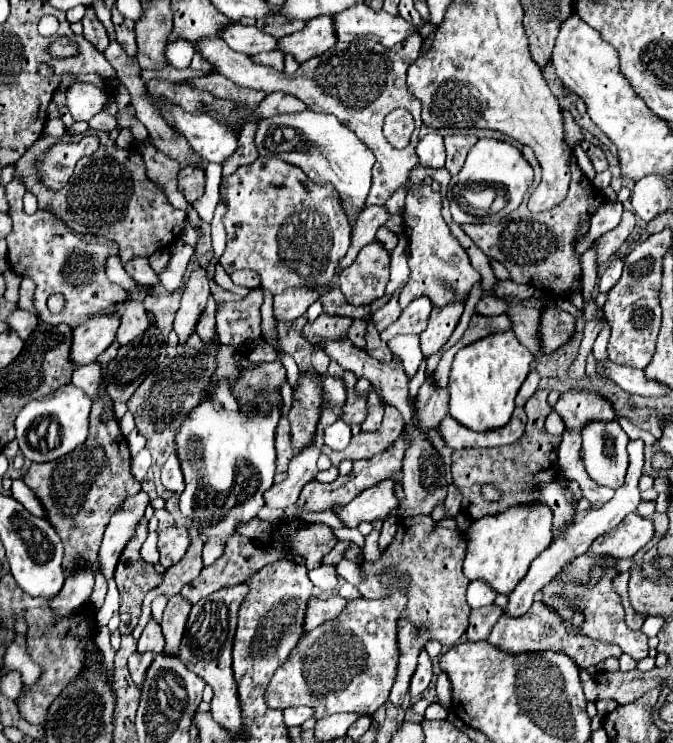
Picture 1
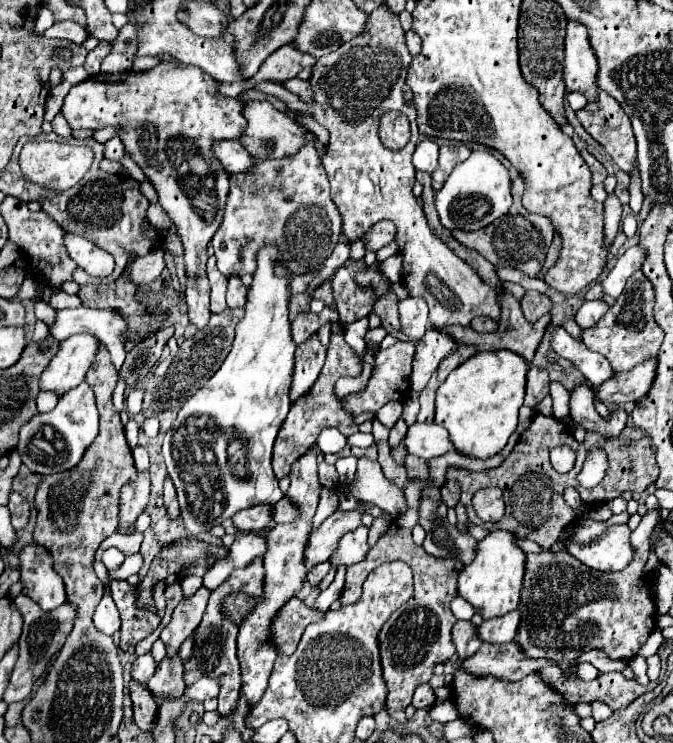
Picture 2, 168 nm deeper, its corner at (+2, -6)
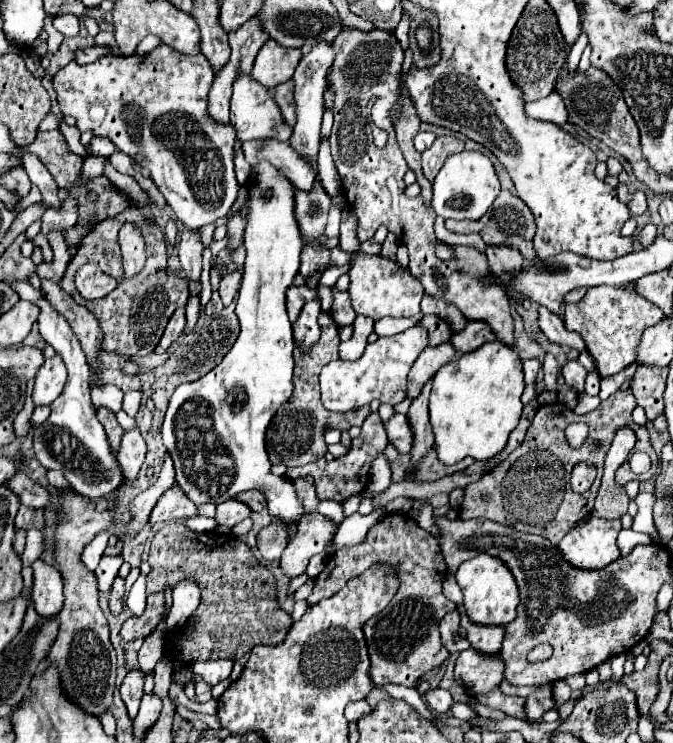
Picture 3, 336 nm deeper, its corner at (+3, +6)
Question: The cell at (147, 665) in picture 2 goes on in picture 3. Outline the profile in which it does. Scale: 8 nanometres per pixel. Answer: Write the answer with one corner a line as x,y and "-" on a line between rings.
133,668
121,684
121,698
123,698
131,718
135,718
137,710
139,710
139,702
143,696
143,678
145,678
145,674
141,670

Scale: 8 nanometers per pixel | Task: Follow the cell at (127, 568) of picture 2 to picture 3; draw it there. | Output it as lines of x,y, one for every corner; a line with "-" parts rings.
103,556
95,574
97,574
97,580
99,580
99,590
101,592
109,592
111,590
111,584
119,572
119,566
123,564
123,556

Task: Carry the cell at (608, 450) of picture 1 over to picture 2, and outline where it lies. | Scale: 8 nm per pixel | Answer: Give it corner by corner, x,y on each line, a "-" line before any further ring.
578,384
570,392
570,416
586,430
606,432
606,422
594,408
594,392
586,384

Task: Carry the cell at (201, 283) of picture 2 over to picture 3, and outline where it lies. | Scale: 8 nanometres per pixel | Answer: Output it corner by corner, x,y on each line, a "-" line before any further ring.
183,228
177,250
179,250
179,260
181,260
181,268
183,268
185,276
191,282
199,282
201,270
203,270
203,260
201,260
203,244
201,244
197,232

